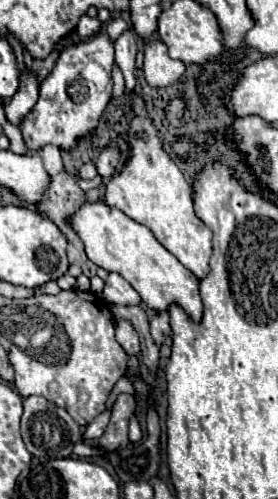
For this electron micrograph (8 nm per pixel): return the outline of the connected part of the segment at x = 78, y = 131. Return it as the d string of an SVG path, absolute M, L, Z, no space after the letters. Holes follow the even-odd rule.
M106 32L86 38L84 42L74 44L60 52L52 72L40 84L40 98L36 106L18 124L30 152L40 150L46 144L58 146L60 150L72 150L80 138L96 130L106 110L106 104L112 96L112 78L110 78L112 66L114 66L114 44L110 42ZM72 80L78 80L88 86L86 100L82 100L80 104L74 104L66 94L66 86Z

